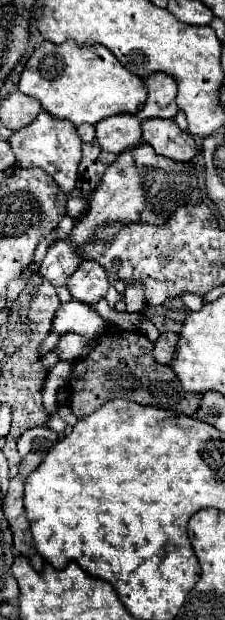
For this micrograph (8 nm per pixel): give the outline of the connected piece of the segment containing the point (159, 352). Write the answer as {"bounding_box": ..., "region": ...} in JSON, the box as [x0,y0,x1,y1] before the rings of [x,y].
{"bounding_box":[153,333,177,363],"region":[[[161,333],[159,339],[153,343],[153,357],[159,363],[169,363],[173,359],[175,347],[177,347],[177,335],[175,333]]]}

